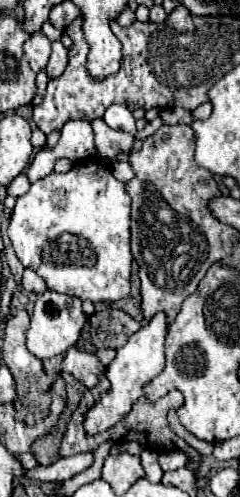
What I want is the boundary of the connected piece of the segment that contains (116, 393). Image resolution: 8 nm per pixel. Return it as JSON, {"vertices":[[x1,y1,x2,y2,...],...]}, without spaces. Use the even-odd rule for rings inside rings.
{"vertices":[[157,313,151,321,143,323,137,333,129,337,129,341,117,349,115,361,107,367,107,379,111,381,111,391,103,393,99,403,93,405,87,411,85,417,85,431,87,433,101,433,111,429,115,423,119,423,129,411,131,405,143,395,143,385,149,383,153,377,157,377,165,367,165,355,163,355,163,343,167,335,167,315]]}

